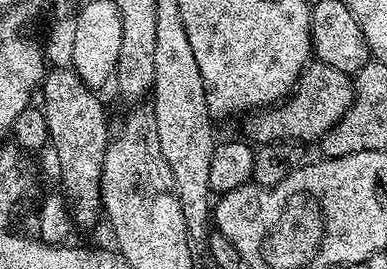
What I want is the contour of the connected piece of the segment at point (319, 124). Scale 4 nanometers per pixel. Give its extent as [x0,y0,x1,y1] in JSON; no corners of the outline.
[243,62,353,146]

